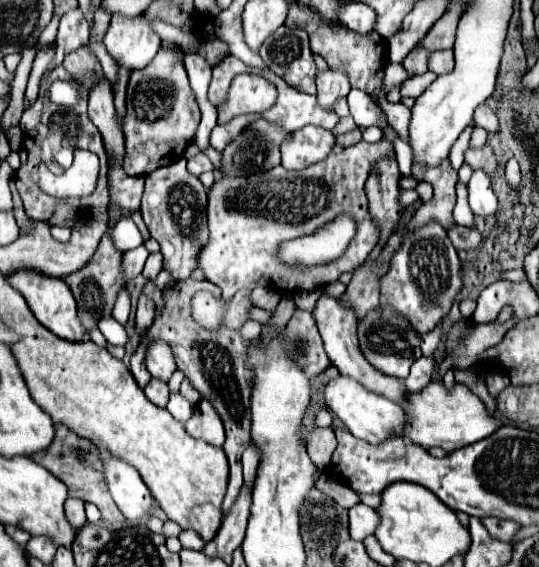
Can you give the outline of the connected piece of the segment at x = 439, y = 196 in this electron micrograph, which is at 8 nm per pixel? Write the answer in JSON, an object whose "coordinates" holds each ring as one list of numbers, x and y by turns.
{"coordinates":[[449,159,441,163,441,167,413,167,413,175,419,181,427,181,433,185,433,199,427,201,411,219,407,231,415,231,431,221,439,223,447,231,455,225,453,221,453,207,455,207,455,183,457,171,451,167]]}

